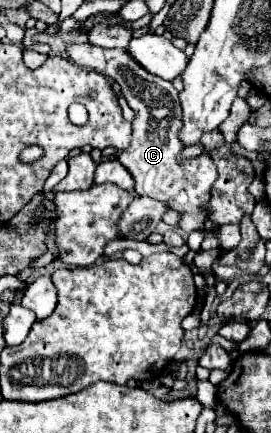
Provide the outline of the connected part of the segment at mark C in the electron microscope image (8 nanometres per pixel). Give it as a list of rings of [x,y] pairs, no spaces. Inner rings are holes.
[[[90,42],[68,44],[66,56],[74,64],[96,70],[96,72],[104,74],[106,78],[118,82],[122,88],[122,96],[126,98],[128,106],[136,112],[136,118],[132,120],[132,128],[134,128],[132,144],[118,156],[118,162],[134,178],[136,194],[166,202],[172,210],[176,210],[182,216],[180,228],[184,232],[188,232],[188,234],[194,230],[204,232],[206,230],[204,220],[208,216],[204,206],[210,200],[210,186],[218,178],[216,166],[210,158],[210,150],[224,144],[222,134],[218,130],[206,132],[200,140],[204,144],[204,154],[198,158],[186,160],[186,162],[178,162],[176,156],[184,148],[178,138],[178,130],[182,126],[182,106],[178,100],[178,90],[172,86],[172,82],[166,82],[166,80],[146,72],[138,62],[134,62],[128,56],[128,52],[124,48],[122,50],[106,50],[106,48],[90,44]]]

